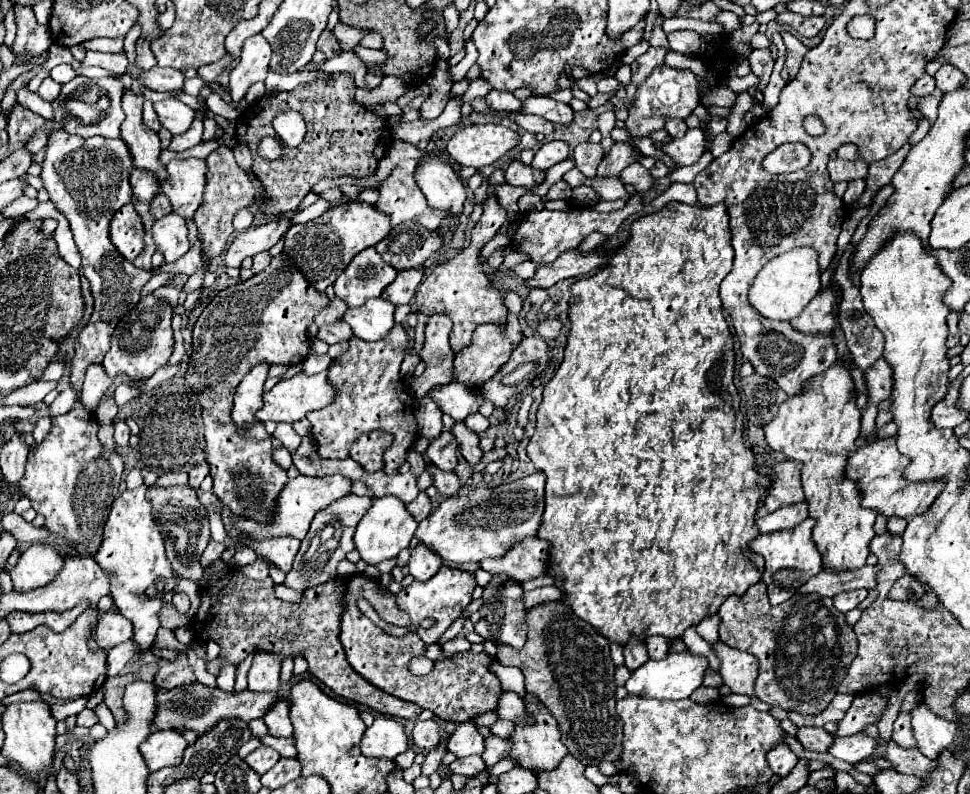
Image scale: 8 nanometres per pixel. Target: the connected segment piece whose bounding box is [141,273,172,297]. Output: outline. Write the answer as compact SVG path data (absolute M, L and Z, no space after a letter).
M167 273L153 275L153 277L151 277L151 279L146 283L146 285L141 290L142 297L145 297L144 295L148 295L149 293L151 293L152 291L161 286L167 285L171 279L172 279L171 275Z

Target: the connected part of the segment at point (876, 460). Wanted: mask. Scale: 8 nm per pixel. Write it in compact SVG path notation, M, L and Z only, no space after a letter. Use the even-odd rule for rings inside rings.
M895 437L889 439L873 439L869 443L863 443L853 457L849 455L847 465L845 465L845 477L857 481L859 493L861 493L861 505L877 511L883 517L903 517L903 519L913 519L917 515L923 515L931 503L935 501L937 493L941 493L943 483L911 483L903 479L903 469L909 463L905 455L897 453L895 447Z

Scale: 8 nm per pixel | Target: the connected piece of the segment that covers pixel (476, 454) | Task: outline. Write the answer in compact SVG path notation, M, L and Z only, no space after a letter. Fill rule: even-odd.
M459 429L457 431L457 443L459 443L461 457L469 465L475 467L481 461L481 455L483 455L483 451L479 449L479 437L477 437L477 433L473 433L469 429Z

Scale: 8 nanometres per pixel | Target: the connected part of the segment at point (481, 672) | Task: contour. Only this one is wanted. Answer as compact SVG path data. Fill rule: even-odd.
M353 573L349 577L343 577L345 581L345 609L341 615L341 631L339 639L343 645L343 651L347 655L349 665L371 685L377 689L391 693L403 701L413 701L421 705L423 709L429 709L443 721L453 721L453 723L463 723L471 721L481 713L487 711L497 711L497 701L501 697L501 683L491 671L491 659L485 653L475 655L473 651L459 653L451 659L443 657L441 661L435 663L435 669L429 675L423 675L425 679L417 679L417 675L409 673L409 643L411 643L411 633L407 633L403 639L391 637L383 633L377 625L373 625L357 607L357 601L363 597L367 599L373 609L379 613L379 617L391 625L397 627L409 627L409 615L401 611L395 603L393 593L386 586L365 575L365 573Z

